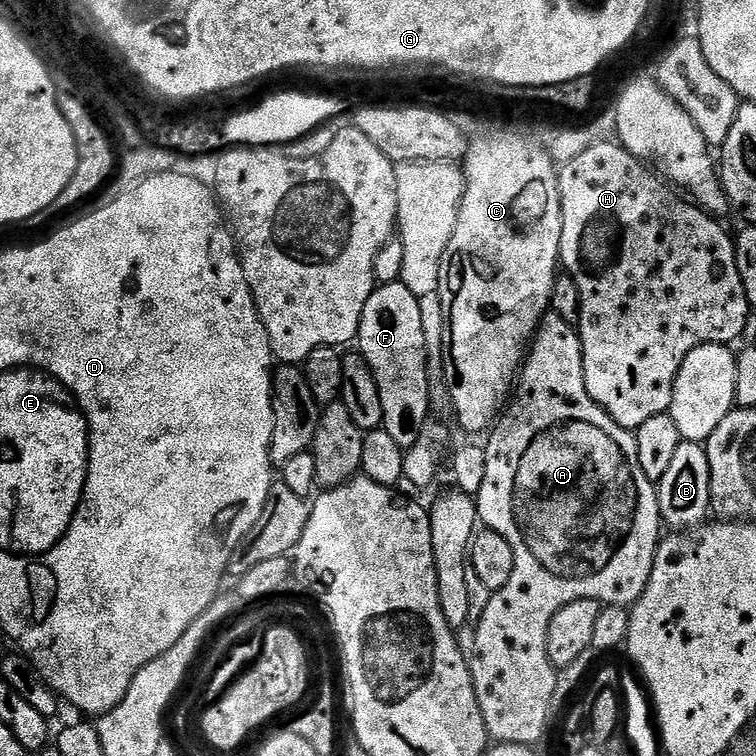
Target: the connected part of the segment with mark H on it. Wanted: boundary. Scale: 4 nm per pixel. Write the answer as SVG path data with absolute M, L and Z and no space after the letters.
M619 142L595 144L590 146L590 150L582 150L578 158L562 165L558 172L558 179L562 206L560 264L563 271L574 278L580 295L578 331L584 355L586 390L590 398L594 398L594 402L602 406L602 410L606 410L606 414L610 414L614 422L618 422L618 426L635 430L642 426L642 422L650 422L650 418L665 415L671 409L678 370L682 370L682 362L686 362L686 358L692 351L703 344L728 346L733 343L731 340L739 341L743 337L750 309L746 298L746 286L742 286L742 274L738 274L736 245L733 237L731 235L728 237L727 230L720 225L723 223L719 219L709 216L703 208L673 191L645 161L639 160L637 156L631 156Z

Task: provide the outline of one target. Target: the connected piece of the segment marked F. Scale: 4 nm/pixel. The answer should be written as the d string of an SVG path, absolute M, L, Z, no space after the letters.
M399 282L375 288L370 302L366 302L366 310L362 310L358 351L378 382L378 394L382 394L383 431L388 432L400 448L413 448L430 424L428 359L426 334L422 334L420 297L410 294Z

